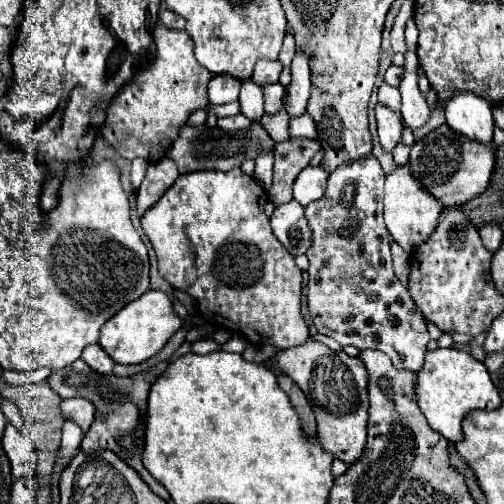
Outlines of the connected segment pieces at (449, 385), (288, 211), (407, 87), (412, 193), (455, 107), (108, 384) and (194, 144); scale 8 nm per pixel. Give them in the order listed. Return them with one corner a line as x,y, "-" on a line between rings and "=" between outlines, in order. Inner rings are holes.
436,349
426,353
424,369
416,375
416,393
418,393
418,405
428,421
428,425
438,431
444,439
450,443
458,443
462,433
462,419
474,411
474,409
498,409
502,405
500,393
494,387
484,363
474,359
466,351
458,349
=
298,201
278,205
270,221
276,239
286,247
290,255
294,257
304,255
310,249
312,245
310,225
304,217
304,207
298,205
=
414,17
406,21
406,43
410,51
406,53
406,65
404,65
404,79
400,83
400,93
402,93
402,119
404,125
410,131
416,131
424,127
424,123
430,119
432,109
428,105
426,95
418,89
418,55
416,55
416,41
418,41
418,29
414,23
=
407,164
396,167
394,171
390,171
386,175
386,197
384,197
386,227
388,227
390,235
394,237
394,241
406,253
414,253
432,235
442,209
444,207
440,205
440,201
436,197
430,197
430,193
426,193
426,189
422,189
418,185
418,179
412,177
=
470,91
456,93
446,103
444,109
446,109
446,123
454,131
484,145
492,143
494,117
492,117
492,107
486,99
476,97
476,93
=
82,359
74,361
74,365
56,369
54,375
50,375
50,387
58,395
78,395
94,401
98,409
102,409
96,417
96,421
90,427
90,433
82,439
82,449
88,453
94,453
98,449
110,449
114,451
122,461
130,463
132,469
138,471
138,475
150,485
150,489
164,499
170,501
170,495
158,481
150,477
146,467
142,465
142,445
144,445
144,433
146,433
146,401
152,383
160,377
160,373
166,369
166,363
156,365
154,369
148,369
144,373
136,373
132,377
116,377
116,375
100,375
94,373
=
258,121
252,123
250,131
234,131
234,133
226,133
220,131
218,127
208,127
208,125
198,125
198,127
184,125
176,141
166,151
166,157
170,157
178,165
180,173
192,173
202,169
230,171
232,167
238,167
246,159
256,159
262,149
274,149
274,141

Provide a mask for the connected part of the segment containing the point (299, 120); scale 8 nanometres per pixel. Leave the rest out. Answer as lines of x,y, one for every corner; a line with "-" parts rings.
304,113
300,117
291,117
289,121
289,131
291,137
308,137
308,139
318,139
316,133
316,123
314,119

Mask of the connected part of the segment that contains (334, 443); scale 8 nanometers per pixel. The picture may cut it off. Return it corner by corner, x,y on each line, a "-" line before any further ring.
306,341
304,345
298,347
290,347
286,351
280,351
272,363
276,365
276,369
280,369
282,373
286,373
310,399
312,409
316,413
316,423
318,423
318,441
322,443
322,447
332,453
336,459
344,461
344,463
356,463
362,455
362,449
366,445
366,433
368,433
368,373
366,367
362,365
362,361
358,357
350,357
344,351
332,351
322,343
316,341

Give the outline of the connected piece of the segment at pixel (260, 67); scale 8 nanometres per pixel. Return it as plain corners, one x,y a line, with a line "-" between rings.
262,59
262,61
258,61
258,65
254,69
252,81
258,83
258,85
270,85
270,83
276,83
278,81
280,73
282,73
282,63
280,61

